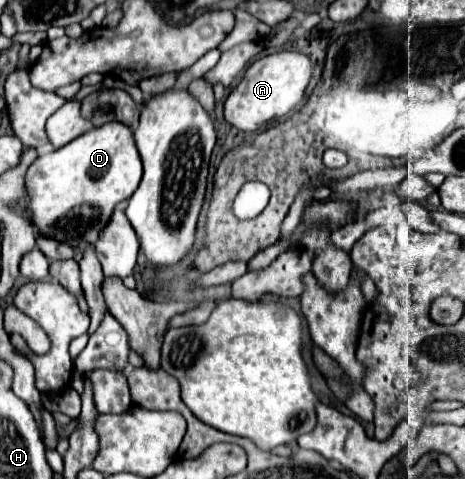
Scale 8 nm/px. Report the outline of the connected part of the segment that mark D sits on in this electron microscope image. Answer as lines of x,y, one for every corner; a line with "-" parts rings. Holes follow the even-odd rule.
104,123
72,139
68,145
38,157
26,173
28,197
24,203
32,209
36,233
52,235
72,247
82,241
96,243
114,207
134,193
140,179
142,161
134,145
132,129
122,127
122,123
-
78,207
82,207
82,217
68,217

